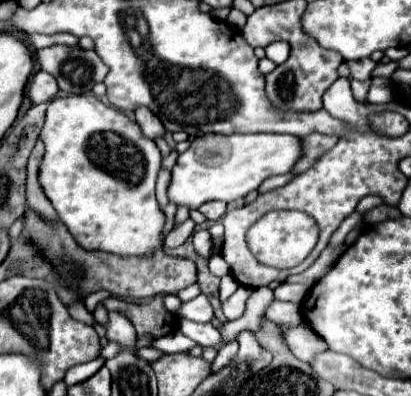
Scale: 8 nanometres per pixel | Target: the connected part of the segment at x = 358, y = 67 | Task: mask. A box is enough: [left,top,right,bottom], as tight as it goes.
[346,59,374,79]

